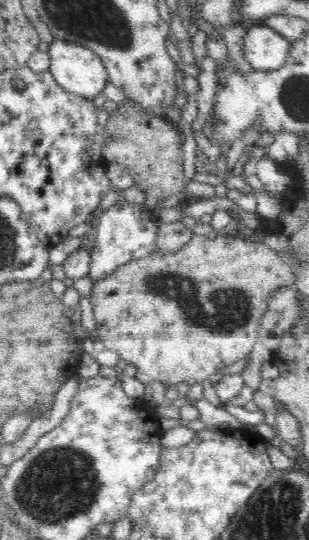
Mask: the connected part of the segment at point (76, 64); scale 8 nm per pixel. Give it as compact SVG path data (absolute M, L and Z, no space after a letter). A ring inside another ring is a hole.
M54 39L48 47L48 54L51 56L50 72L56 83L67 93L89 100L103 93L108 83L107 70L96 53L72 41Z

